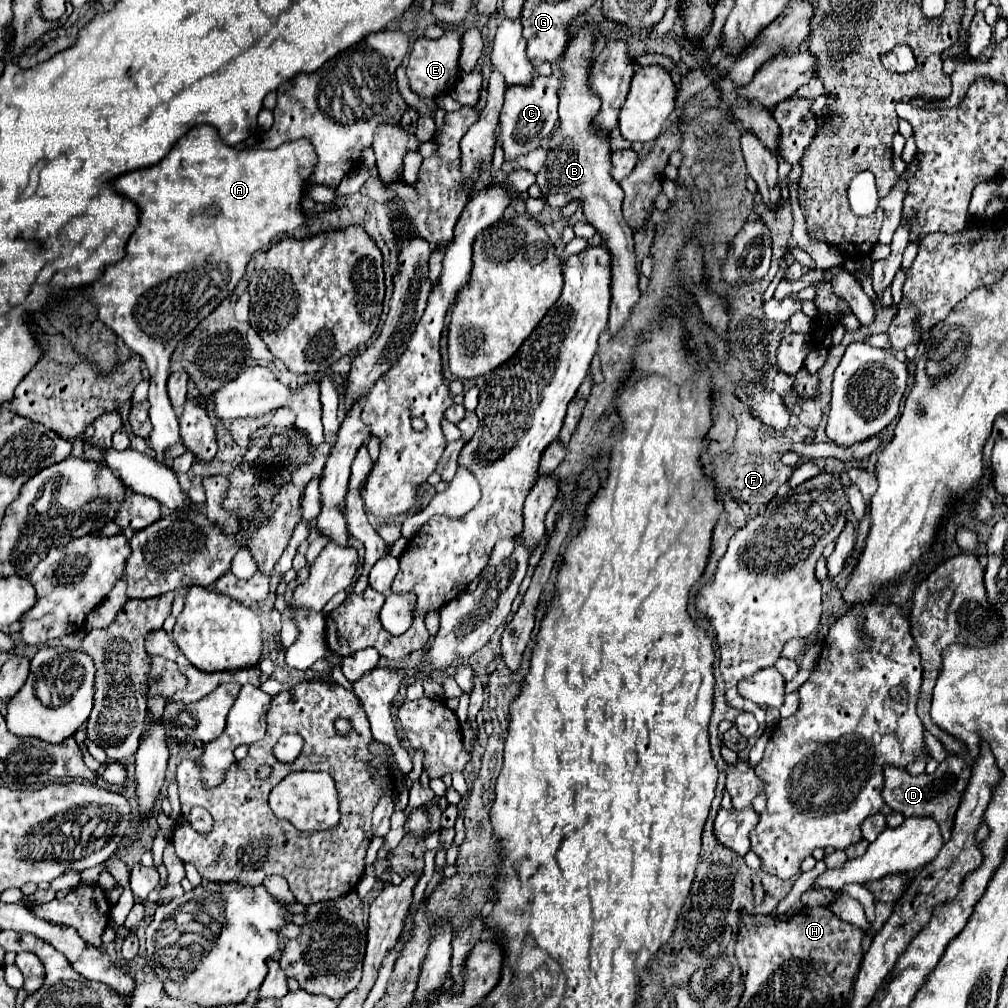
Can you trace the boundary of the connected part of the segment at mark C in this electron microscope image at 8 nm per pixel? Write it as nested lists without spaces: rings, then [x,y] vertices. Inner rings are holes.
[[[533,77],[531,85],[509,85],[505,93],[505,103],[501,109],[501,139],[505,149],[505,159],[511,161],[525,155],[541,145],[545,137],[553,131],[557,123],[557,89],[561,87],[559,77]]]

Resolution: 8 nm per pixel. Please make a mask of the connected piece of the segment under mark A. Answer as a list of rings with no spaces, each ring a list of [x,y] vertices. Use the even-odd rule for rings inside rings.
[[[199,125],[191,129],[155,167],[131,171],[113,183],[117,193],[139,205],[139,225],[127,243],[125,259],[107,267],[99,281],[85,287],[85,293],[89,293],[89,301],[99,309],[99,319],[113,329],[133,353],[143,357],[143,363],[147,363],[149,417],[153,423],[149,443],[157,451],[157,463],[171,465],[165,457],[165,449],[179,441],[179,421],[165,387],[169,377],[169,357],[175,345],[185,339],[225,297],[229,297],[245,275],[245,267],[255,251],[267,247],[275,235],[291,233],[303,223],[305,215],[301,201],[307,193],[315,165],[317,155],[307,139],[283,143],[273,151],[237,151],[219,139],[215,127]]]

